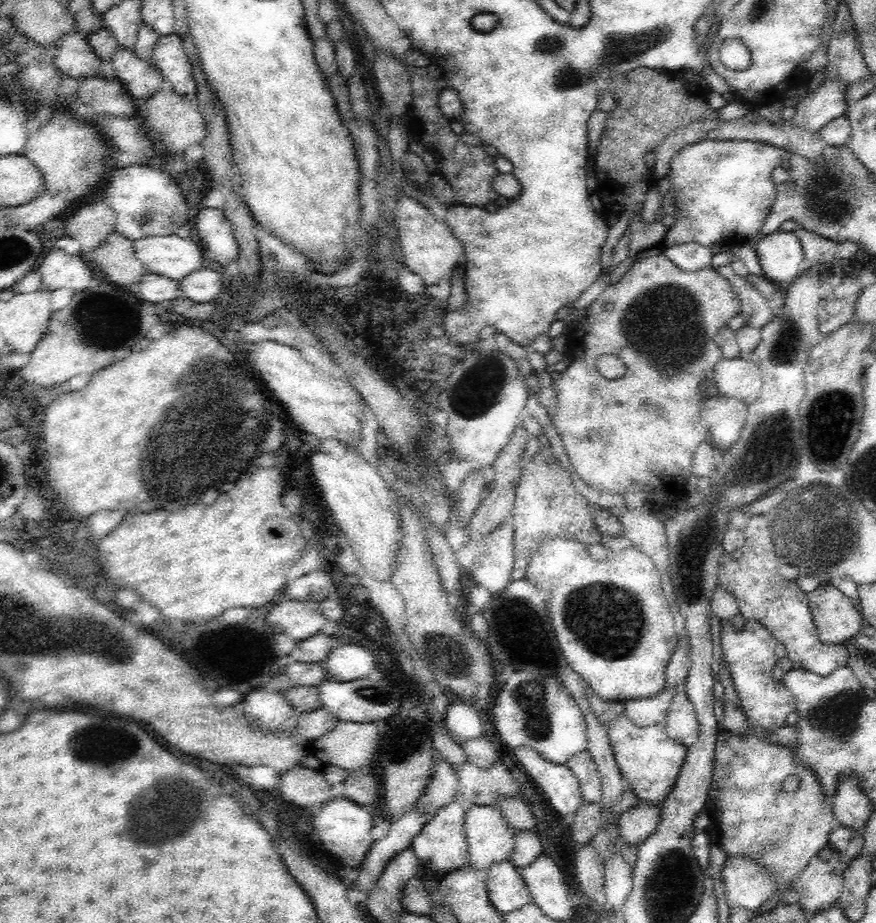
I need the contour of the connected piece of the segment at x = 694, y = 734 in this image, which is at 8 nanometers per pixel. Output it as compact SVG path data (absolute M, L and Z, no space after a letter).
M684 688L674 690L672 706L666 718L666 734L678 744L684 744L688 750L698 742L700 736L700 724L698 714L694 710L694 704L688 698L688 692Z

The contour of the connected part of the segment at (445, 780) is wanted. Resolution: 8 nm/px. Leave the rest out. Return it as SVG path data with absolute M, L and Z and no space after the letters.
M436 758L434 776L416 804L418 810L428 812L426 822L430 822L446 804L456 800L458 788L460 788L460 784L458 784L456 770L450 764L446 764L444 758Z

